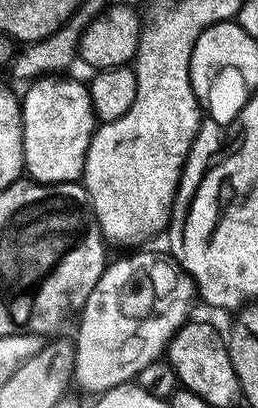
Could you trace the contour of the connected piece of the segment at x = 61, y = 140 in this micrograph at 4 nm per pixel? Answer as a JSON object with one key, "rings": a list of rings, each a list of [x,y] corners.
{"rings":[[[47,75],[29,82],[30,90],[27,91],[26,97],[21,98],[20,104],[22,107],[22,150],[24,151],[24,169],[27,174],[35,181],[41,181],[43,185],[59,185],[65,181],[77,182],[84,171],[84,159],[86,152],[90,146],[90,140],[96,128],[96,118],[94,116],[94,108],[92,107],[92,99],[90,98],[89,88],[85,84],[82,85],[78,81],[73,81],[72,78],[66,77],[70,75]]]}

